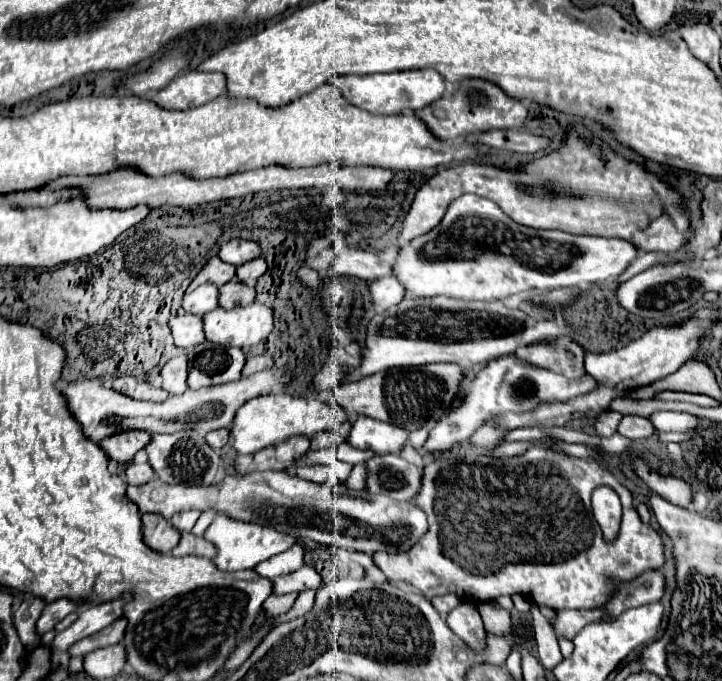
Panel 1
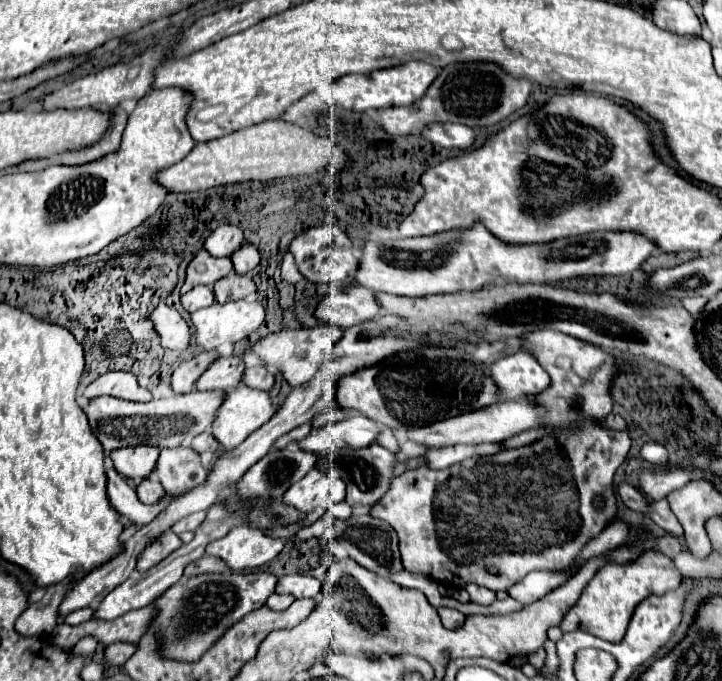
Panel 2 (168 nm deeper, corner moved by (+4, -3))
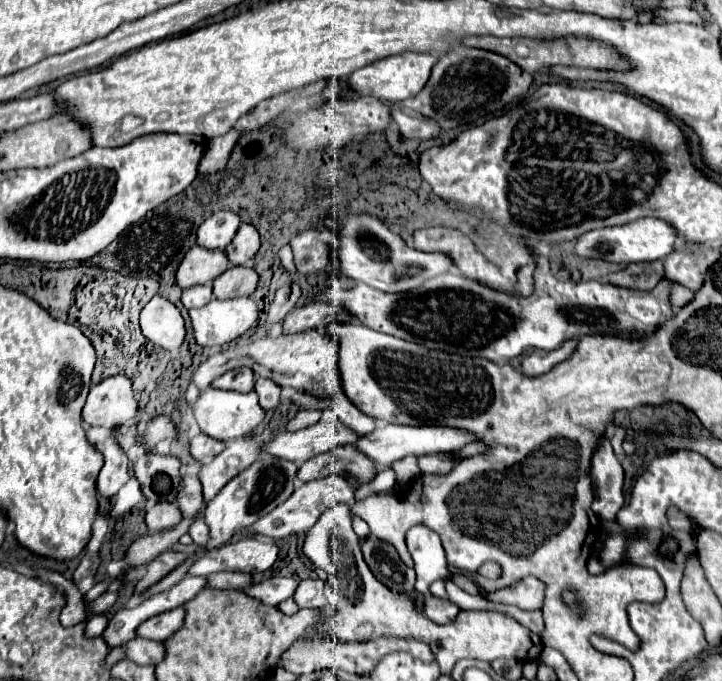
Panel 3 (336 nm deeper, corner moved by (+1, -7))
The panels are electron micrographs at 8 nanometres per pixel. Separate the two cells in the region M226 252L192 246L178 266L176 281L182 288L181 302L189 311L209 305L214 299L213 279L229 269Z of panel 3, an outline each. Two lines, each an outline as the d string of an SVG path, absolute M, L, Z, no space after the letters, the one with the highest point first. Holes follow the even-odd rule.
M200 245L192 246L178 266L177 285L186 290L193 286L210 284L217 275L228 270L229 266L225 251L207 250Z
M212 283L186 288L186 290L182 290L182 305L185 306L188 311L193 308L201 308L209 305L209 302L214 299L212 291Z

